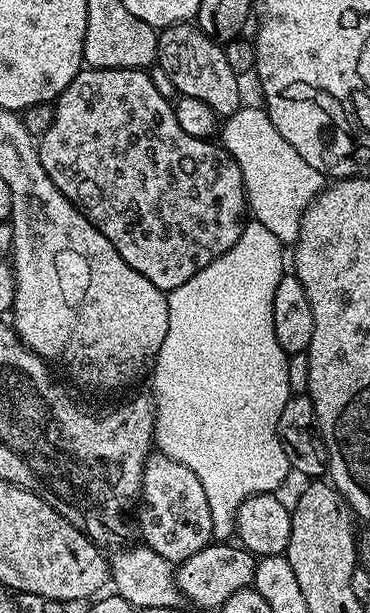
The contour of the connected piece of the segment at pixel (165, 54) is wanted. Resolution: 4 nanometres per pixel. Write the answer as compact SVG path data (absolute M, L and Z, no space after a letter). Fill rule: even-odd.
M193 22L174 23L159 34L156 63L162 66L163 73L170 78L179 96L204 101L204 105L211 107L220 117L237 111L243 102L238 92L239 76L232 65L228 65L223 44L205 35Z

